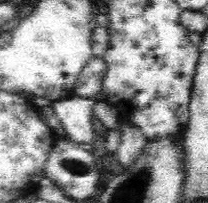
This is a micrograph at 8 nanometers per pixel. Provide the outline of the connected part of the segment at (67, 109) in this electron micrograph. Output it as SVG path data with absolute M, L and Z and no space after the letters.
M72 97L72 99L64 99L64 101L56 101L52 103L52 111L56 113L58 121L62 123L66 137L72 143L92 143L96 137L92 119L92 107L98 103L100 99L86 99L86 97Z

